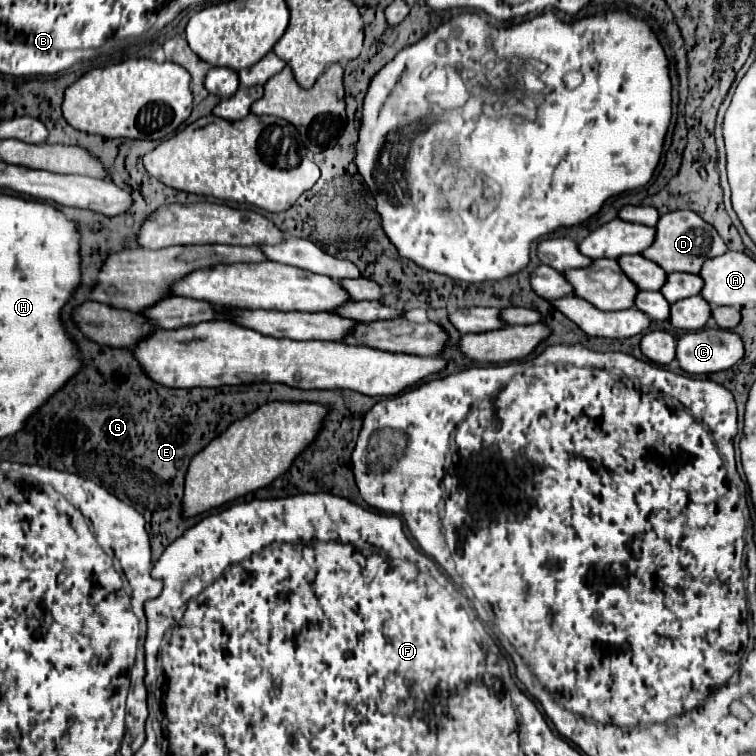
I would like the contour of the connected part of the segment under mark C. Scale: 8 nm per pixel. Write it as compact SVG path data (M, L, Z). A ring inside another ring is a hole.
M701 329L677 339L677 363L683 371L703 375L733 367L743 357L741 337L725 329Z

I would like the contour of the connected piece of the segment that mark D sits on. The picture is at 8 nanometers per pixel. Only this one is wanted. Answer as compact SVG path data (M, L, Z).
M671 211L659 217L659 223L655 225L655 241L651 247L647 247L641 255L645 259L651 259L659 267L663 267L667 273L671 271L685 271L685 273L699 273L703 261L709 257L723 255L727 251L725 241L719 237L719 233L713 229L713 225L705 223L697 213L693 211Z

